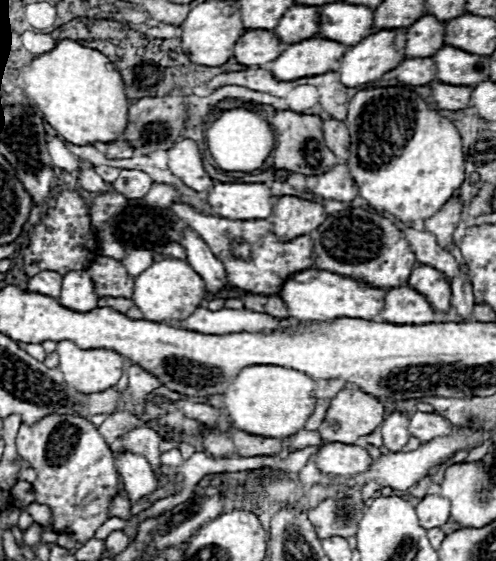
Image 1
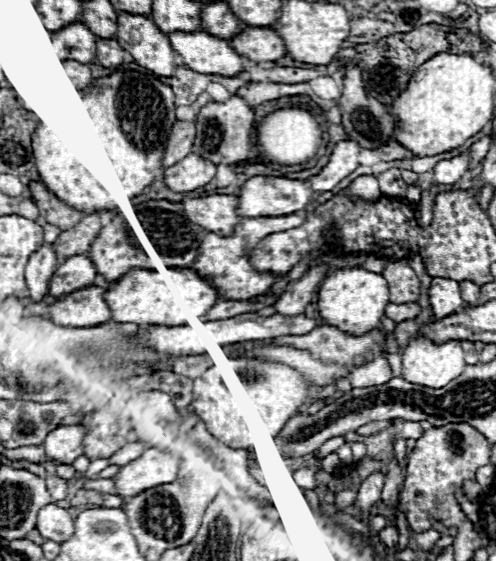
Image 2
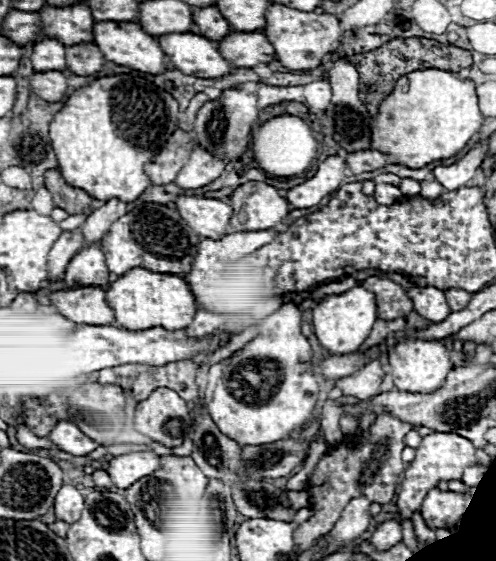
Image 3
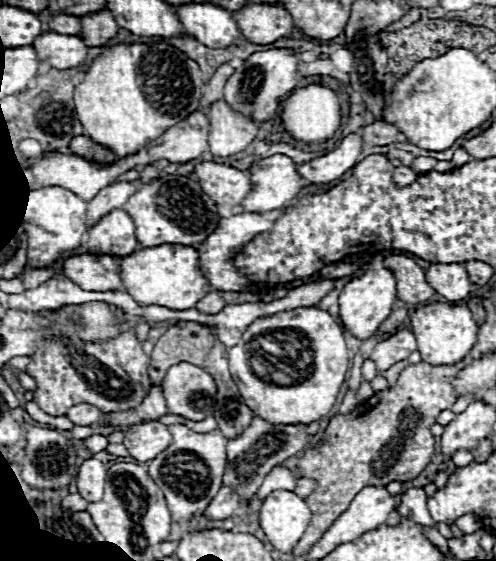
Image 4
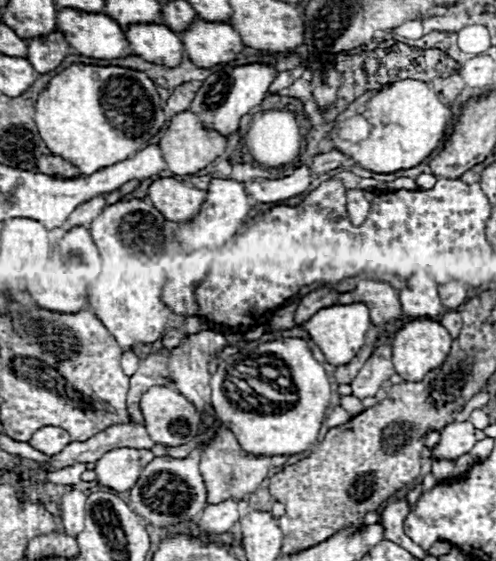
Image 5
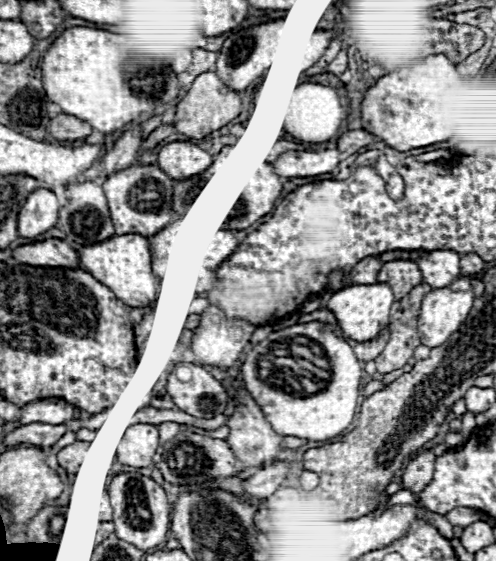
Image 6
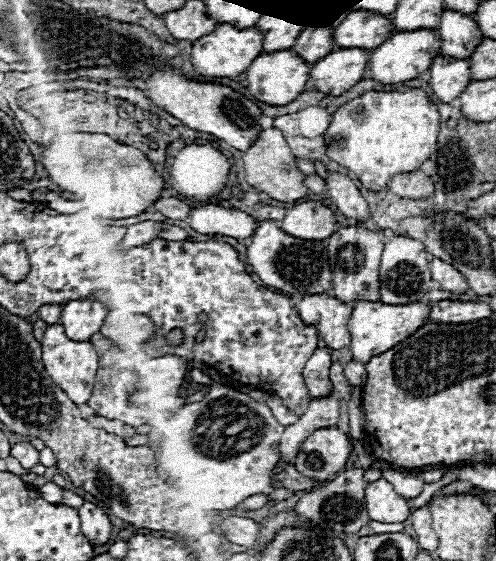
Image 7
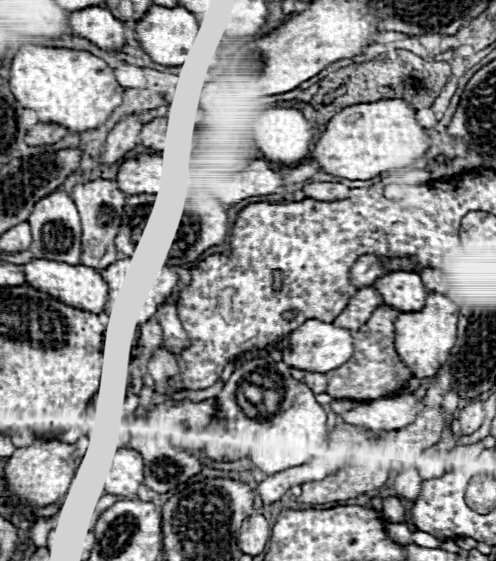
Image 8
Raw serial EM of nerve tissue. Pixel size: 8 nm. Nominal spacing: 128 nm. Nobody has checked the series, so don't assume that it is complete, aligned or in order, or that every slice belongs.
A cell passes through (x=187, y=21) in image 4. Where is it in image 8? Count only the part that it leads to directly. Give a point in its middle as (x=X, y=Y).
(x=94, y=24)

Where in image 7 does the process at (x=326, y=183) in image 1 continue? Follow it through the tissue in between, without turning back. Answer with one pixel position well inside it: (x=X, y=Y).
(x=269, y=167)

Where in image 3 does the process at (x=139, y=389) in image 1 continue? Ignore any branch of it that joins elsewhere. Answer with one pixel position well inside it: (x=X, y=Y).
(x=363, y=384)

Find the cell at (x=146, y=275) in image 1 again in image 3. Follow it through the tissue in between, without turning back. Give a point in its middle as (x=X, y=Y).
(x=343, y=321)

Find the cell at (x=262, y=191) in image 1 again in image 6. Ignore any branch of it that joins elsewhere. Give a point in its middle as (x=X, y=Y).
(x=254, y=195)

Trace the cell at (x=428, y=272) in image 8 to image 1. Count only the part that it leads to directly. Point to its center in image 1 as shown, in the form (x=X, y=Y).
(x=48, y=284)

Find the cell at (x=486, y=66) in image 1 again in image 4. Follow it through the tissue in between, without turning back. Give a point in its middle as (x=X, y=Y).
(x=69, y=25)

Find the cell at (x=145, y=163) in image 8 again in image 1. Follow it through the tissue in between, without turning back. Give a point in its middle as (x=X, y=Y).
(x=292, y=216)

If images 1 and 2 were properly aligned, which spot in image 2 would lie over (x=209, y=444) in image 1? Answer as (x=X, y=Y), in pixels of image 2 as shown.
(x=307, y=443)

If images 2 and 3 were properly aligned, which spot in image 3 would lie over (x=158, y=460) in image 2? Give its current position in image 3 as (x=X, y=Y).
(x=157, y=453)

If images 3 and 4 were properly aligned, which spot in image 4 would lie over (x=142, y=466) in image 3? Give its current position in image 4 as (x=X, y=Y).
(x=168, y=440)

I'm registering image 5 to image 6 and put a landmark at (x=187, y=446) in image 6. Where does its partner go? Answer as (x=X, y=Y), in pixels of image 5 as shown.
(x=161, y=471)

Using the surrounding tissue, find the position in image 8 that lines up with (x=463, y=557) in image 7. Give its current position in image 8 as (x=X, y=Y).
(x=20, y=523)

